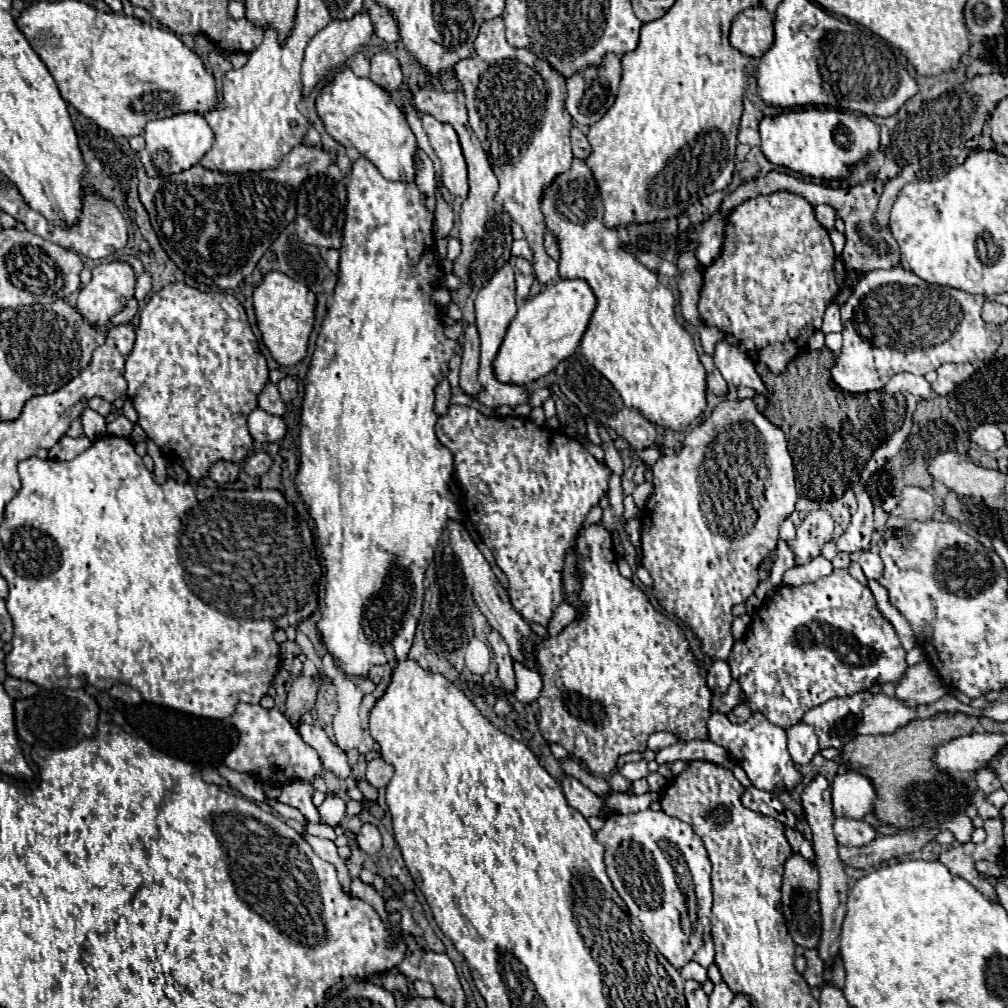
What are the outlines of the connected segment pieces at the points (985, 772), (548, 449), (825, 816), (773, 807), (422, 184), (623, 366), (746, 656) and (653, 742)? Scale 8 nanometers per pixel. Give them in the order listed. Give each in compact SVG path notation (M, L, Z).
M989 766L981 768L981 770L977 772L975 780L977 780L977 786L979 786L979 788L981 788L985 794L991 794L993 790L999 790L999 788L1001 788L997 774L995 774L995 772L993 772Z
M449 406L447 414L437 422L437 436L455 456L455 476L463 486L465 512L487 548L493 550L497 566L505 572L513 608L525 622L545 628L561 602L571 604L577 610L577 618L581 618L583 602L579 594L563 592L563 560L575 546L585 516L607 494L611 470L597 462L577 438L569 438L561 430L537 426L531 418L485 416L471 406Z
M817 774L801 792L801 804L805 810L805 818L813 830L813 848L815 848L815 864L821 874L821 886L819 886L819 904L821 904L821 918L823 918L823 934L819 942L819 956L825 964L833 964L835 956L839 954L839 936L841 936L841 924L845 918L845 900L847 900L847 876L843 870L843 862L837 856L837 840L833 836L833 810L831 810L831 786L825 776Z
M755 786L747 788L745 794L743 794L743 804L755 812L761 812L765 816L773 816L775 820L783 822L785 826L793 828L795 830L795 824L797 824L797 818L791 810L783 808L783 804L779 804L779 800L775 800L773 794L769 792L763 792L763 790L757 790Z
M417 150L415 160L417 160L417 166L419 166L419 174L417 174L415 184L423 194L425 208L433 214L435 212L435 172L433 172L433 164L423 150Z
M575 160L571 170L563 176L557 176L551 188L547 188L543 194L543 214L547 230L559 236L561 278L583 278L597 296L597 308L581 340L581 354L613 384L625 406L637 408L651 424L681 432L707 408L707 372L699 362L693 338L675 320L673 294L663 284L659 284L655 272L645 268L633 254L623 248L623 242L617 238L617 230L609 230L603 224L603 202L593 174L583 164L583 160Z
M833 570L829 576L821 576L819 580L797 588L781 586L775 590L763 608L753 614L749 630L735 642L727 662L733 678L741 684L751 710L761 710L767 720L785 730L797 724L813 706L831 698L863 692L873 684L897 684L907 670L905 650L891 622L879 612L873 592L869 586L857 582L847 570Z
M655 732L655 734L649 736L647 746L649 746L653 752L659 752L661 748L667 748L667 746L671 746L671 744L675 744L675 742L677 742L677 736L675 736L675 734L671 734L671 732Z

